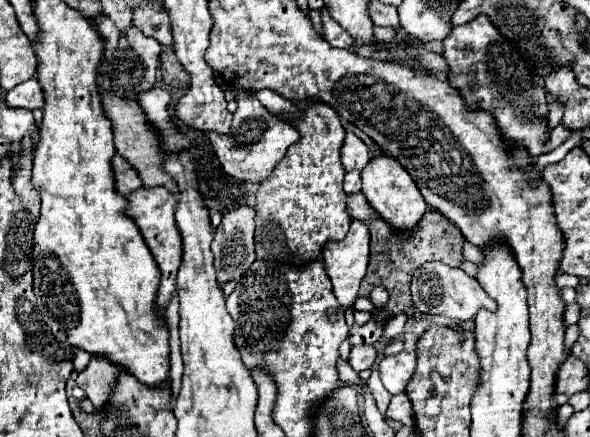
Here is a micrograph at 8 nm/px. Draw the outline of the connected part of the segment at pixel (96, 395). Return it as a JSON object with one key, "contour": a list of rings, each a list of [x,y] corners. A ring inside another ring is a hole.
{"contour":[[[91,357],[89,365],[77,375],[77,385],[87,393],[95,409],[101,409],[109,399],[109,391],[115,383],[115,377],[117,369],[113,363],[109,363],[109,359]]]}

